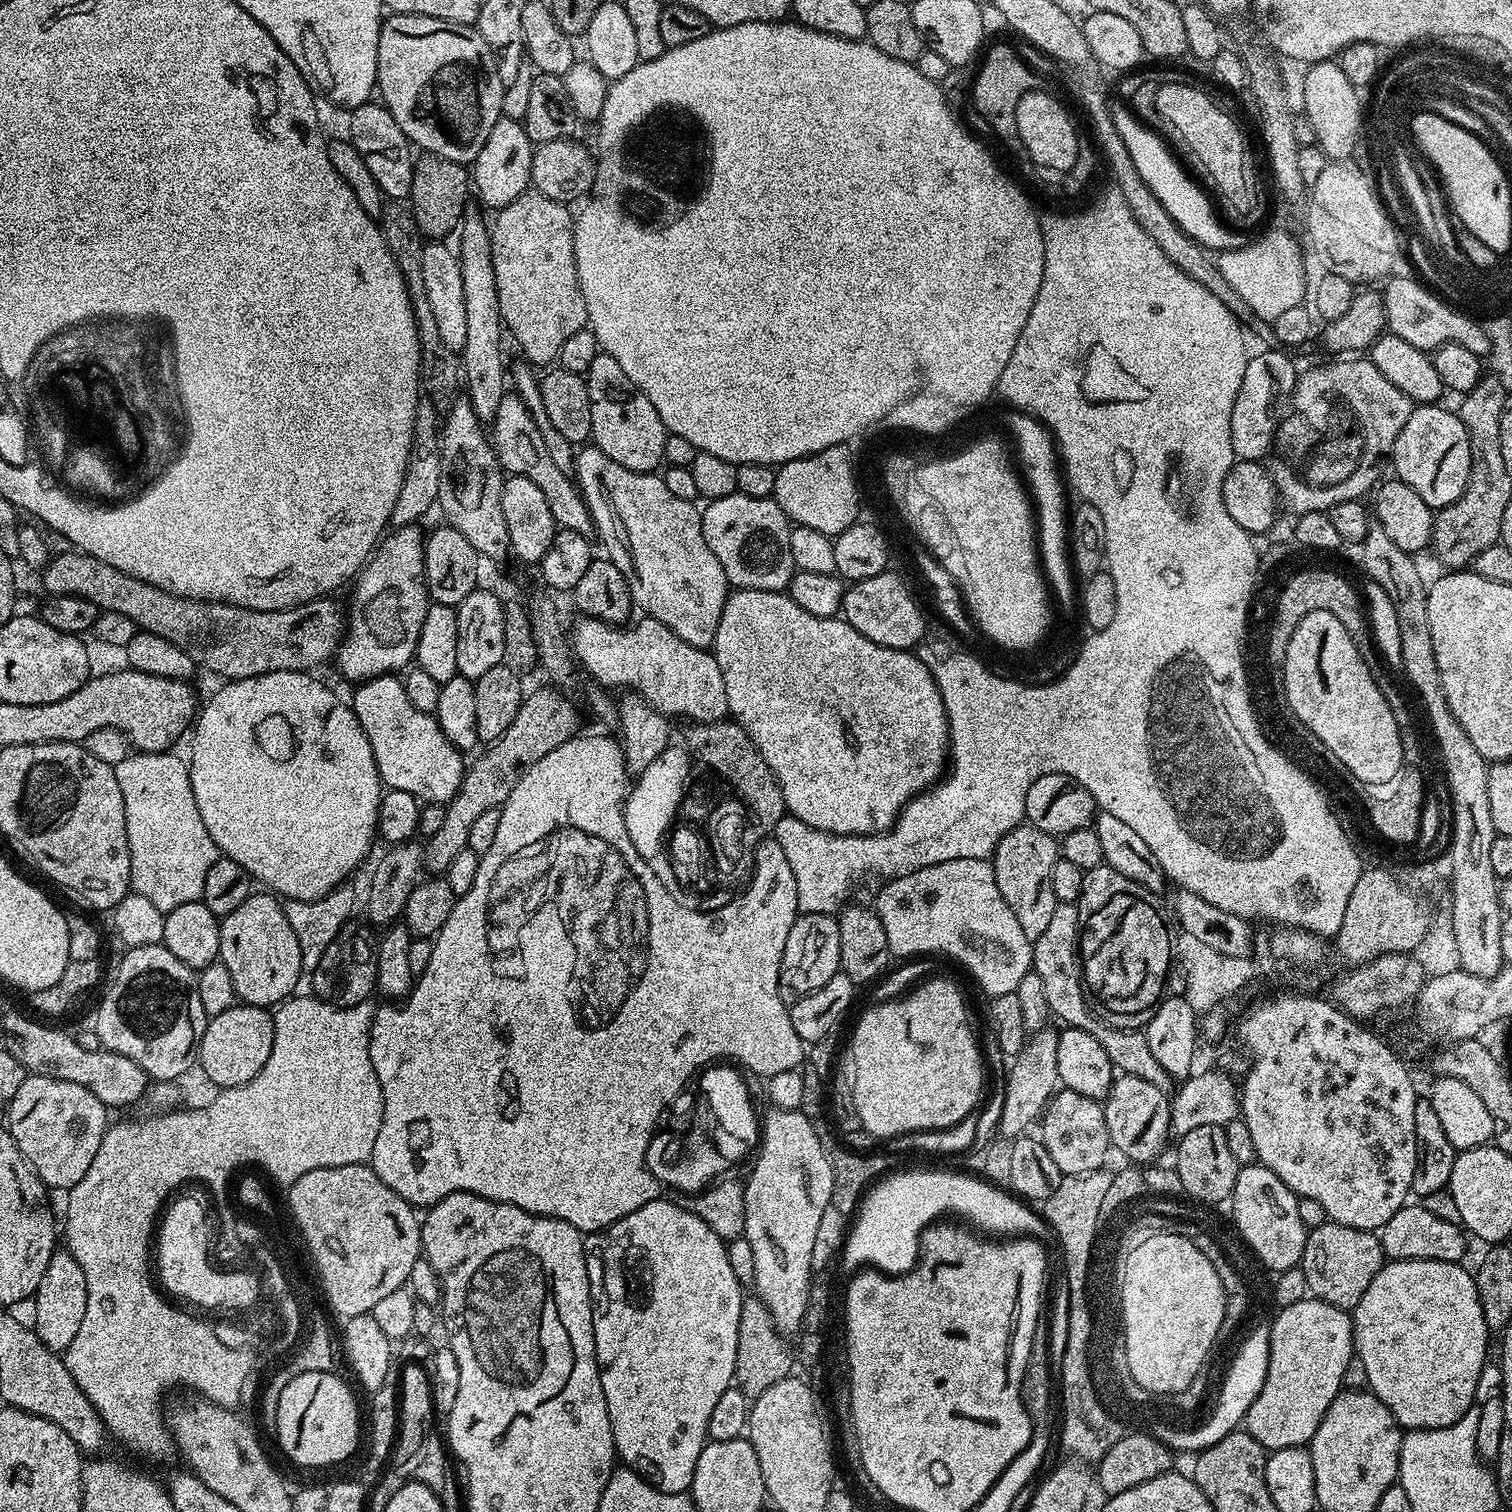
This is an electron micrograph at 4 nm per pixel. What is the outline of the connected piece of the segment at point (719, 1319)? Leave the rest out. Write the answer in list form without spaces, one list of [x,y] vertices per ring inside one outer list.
[[[657,1198],[646,1202],[646,1206],[634,1210],[634,1214],[626,1214],[626,1218],[614,1222],[609,1228],[587,1233],[584,1236],[584,1257],[592,1295],[596,1361],[600,1367],[602,1394],[606,1394],[606,1410],[610,1414],[617,1457],[658,1491],[687,1493],[692,1487],[694,1466],[698,1466],[698,1454],[702,1454],[705,1444],[710,1440],[708,1435],[710,1414],[714,1414],[718,1398],[722,1398],[722,1394],[726,1394],[726,1390],[733,1387],[736,1379],[738,1322],[742,1318],[742,1302],[746,1292],[738,1278],[734,1278],[727,1243],[720,1240],[718,1234],[714,1234],[714,1230],[710,1230],[710,1226],[706,1226],[706,1222],[702,1222],[702,1218],[698,1218],[683,1203],[675,1204],[672,1200],[664,1199]]]

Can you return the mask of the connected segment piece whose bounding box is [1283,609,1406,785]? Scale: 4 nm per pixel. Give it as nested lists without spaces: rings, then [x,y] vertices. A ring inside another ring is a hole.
[[[1314,610],[1298,622],[1286,646],[1283,671],[1285,694],[1293,714],[1330,748],[1338,762],[1342,762],[1361,784],[1390,782],[1390,778],[1394,778],[1394,774],[1405,767],[1398,725],[1392,712],[1393,705],[1388,705],[1389,697],[1384,696],[1382,690],[1375,685],[1375,676],[1370,674],[1362,662],[1346,626],[1333,613]]]

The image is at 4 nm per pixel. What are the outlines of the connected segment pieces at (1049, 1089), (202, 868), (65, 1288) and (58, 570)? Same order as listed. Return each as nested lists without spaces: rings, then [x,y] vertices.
[[[1045,1028],[1033,1033],[1023,1051],[1014,1058],[1014,1066],[1010,1070],[1008,1082],[1004,1088],[1004,1098],[1000,1110],[999,1132],[1005,1139],[1013,1140],[1023,1135],[1033,1123],[1041,1119],[1049,1100],[1059,1087],[1058,1074],[1058,1036],[1057,1031]]]
[[[133,751],[114,765],[126,806],[131,891],[142,894],[166,914],[203,897],[206,874],[218,859],[214,838],[210,838],[202,814],[198,814],[198,802],[194,802],[189,761],[174,753]]]
[[[57,1247],[53,1252],[50,1266],[46,1266],[42,1282],[38,1282],[34,1303],[36,1303],[34,1331],[50,1351],[63,1354],[70,1346],[70,1342],[74,1342],[82,1326],[82,1317],[86,1315],[86,1274],[82,1274],[82,1266],[74,1262],[74,1254],[70,1254],[67,1247]]]
[[[73,550],[52,556],[42,568],[44,573],[45,593],[53,596],[84,596],[105,612],[126,614],[141,632],[158,634],[158,638],[166,638],[166,642],[174,642],[178,650],[186,650],[190,658],[201,669],[209,668],[216,676],[224,676],[225,681],[254,678],[267,672],[308,672],[316,670],[319,664],[333,659],[339,648],[346,627],[346,612],[335,604],[335,599],[321,598],[311,600],[297,608],[286,610],[250,610],[239,608],[233,604],[223,604],[217,600],[195,600],[185,596],[175,596],[158,586],[150,586],[150,582],[142,582],[142,578],[134,578],[134,574],[126,574],[126,570],[118,570],[111,559],[99,560]]]

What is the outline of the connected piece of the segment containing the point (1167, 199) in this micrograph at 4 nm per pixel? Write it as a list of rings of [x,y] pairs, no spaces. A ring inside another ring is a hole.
[[[1120,102],[1120,104],[1113,103],[1111,105],[1111,111],[1112,111],[1115,129],[1118,130],[1119,137],[1121,137],[1124,142],[1126,142],[1126,147],[1128,150],[1130,150],[1130,155],[1132,159],[1134,160],[1134,165],[1137,166],[1138,174],[1142,176],[1142,180],[1146,182],[1146,186],[1148,186],[1150,190],[1153,192],[1154,197],[1158,198],[1158,202],[1160,202],[1162,206],[1165,207],[1165,210],[1169,214],[1170,218],[1172,218],[1174,222],[1177,223],[1178,227],[1180,227],[1181,230],[1185,232],[1185,234],[1187,234],[1196,244],[1199,244],[1201,248],[1207,250],[1209,253],[1212,253],[1212,254],[1219,254],[1221,252],[1229,252],[1230,250],[1238,250],[1242,246],[1246,246],[1248,243],[1250,243],[1248,236],[1243,236],[1242,233],[1235,232],[1235,230],[1232,228],[1227,228],[1227,226],[1228,227],[1232,227],[1232,226],[1229,226],[1227,223],[1225,223],[1223,219],[1221,219],[1222,221],[1220,221],[1219,218],[1216,217],[1217,209],[1214,207],[1214,204],[1213,204],[1214,209],[1212,209],[1212,204],[1210,201],[1208,201],[1207,194],[1204,193],[1203,190],[1200,189],[1199,186],[1196,185],[1195,182],[1192,181],[1191,178],[1188,177],[1186,173],[1184,173],[1183,166],[1180,165],[1179,162],[1175,160],[1174,157],[1172,157],[1171,150],[1168,149],[1166,145],[1164,145],[1165,137],[1161,135],[1161,133],[1157,132],[1155,128],[1148,127],[1147,124],[1144,124],[1141,120],[1139,120],[1139,118],[1136,117],[1134,113],[1132,113],[1132,109],[1128,107],[1127,103],[1124,103],[1124,102]]]

